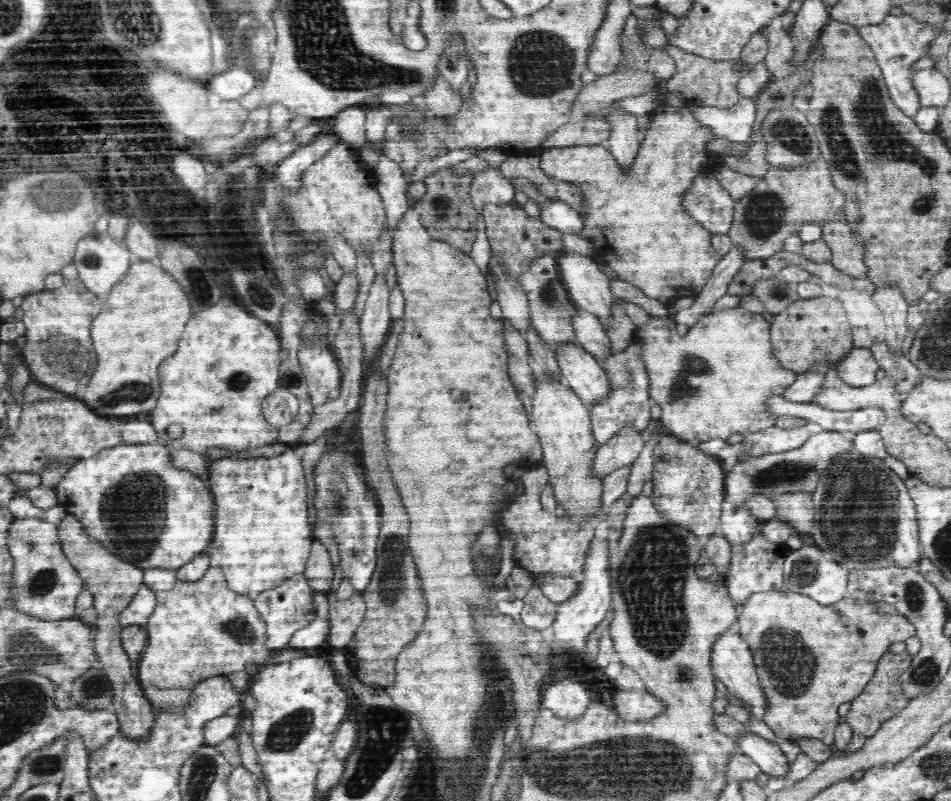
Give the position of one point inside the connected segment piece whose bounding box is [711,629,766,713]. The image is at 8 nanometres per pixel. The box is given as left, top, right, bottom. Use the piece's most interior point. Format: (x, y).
(732, 662)

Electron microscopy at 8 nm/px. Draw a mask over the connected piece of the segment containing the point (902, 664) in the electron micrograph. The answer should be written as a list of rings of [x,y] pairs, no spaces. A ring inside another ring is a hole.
[[[888,651],[882,656],[873,679],[856,698],[851,700],[850,710],[844,717],[846,723],[852,728],[853,734],[872,736],[884,721],[896,716],[908,704],[908,697],[902,693],[902,687],[900,687],[900,676],[902,672],[909,669],[912,660],[912,655],[907,651],[900,654]]]

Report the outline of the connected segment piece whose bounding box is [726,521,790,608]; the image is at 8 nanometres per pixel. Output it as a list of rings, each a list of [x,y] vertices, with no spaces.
[[[760,521],[758,532],[755,532],[748,542],[731,546],[731,559],[729,570],[726,572],[726,584],[728,584],[730,597],[736,601],[736,606],[739,608],[753,592],[783,589],[783,560],[790,549],[785,542],[772,543],[768,539],[764,539],[764,533],[760,533],[763,526],[764,522]]]

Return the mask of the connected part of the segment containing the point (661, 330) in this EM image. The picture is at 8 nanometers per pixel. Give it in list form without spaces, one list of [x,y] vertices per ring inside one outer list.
[[[740,306],[734,308],[726,308],[712,313],[704,315],[697,323],[694,323],[688,332],[680,336],[676,331],[676,320],[668,320],[668,318],[650,318],[646,324],[636,328],[635,340],[641,347],[641,359],[643,366],[647,370],[647,378],[650,379],[650,397],[653,404],[659,404],[662,409],[662,416],[658,420],[658,424],[661,430],[682,439],[683,441],[696,440],[709,441],[715,438],[727,439],[734,433],[753,433],[766,428],[774,428],[776,426],[778,416],[768,412],[766,402],[772,398],[772,396],[783,396],[783,392],[786,392],[788,386],[794,384],[797,375],[790,370],[785,370],[777,363],[771,347],[771,332],[770,323],[766,316],[760,313],[753,313],[745,311]]]

